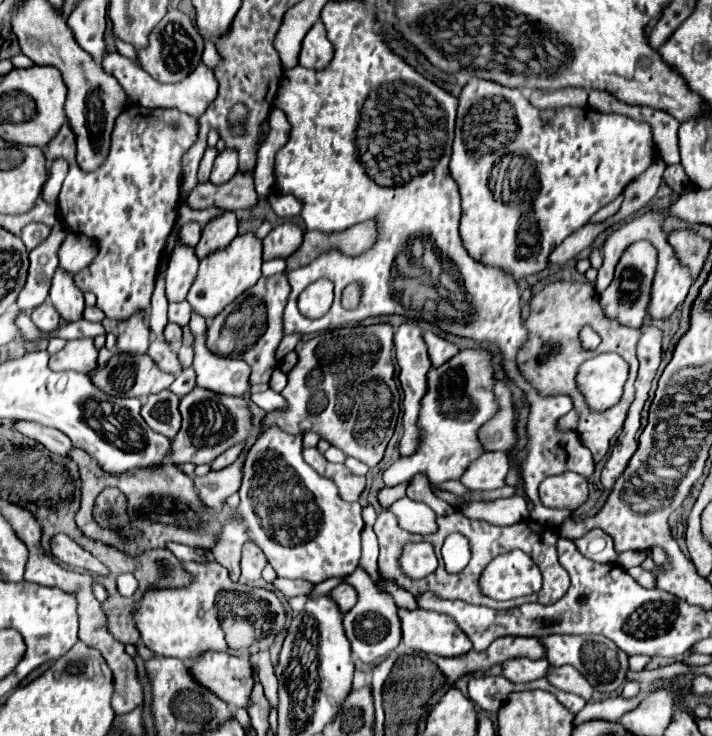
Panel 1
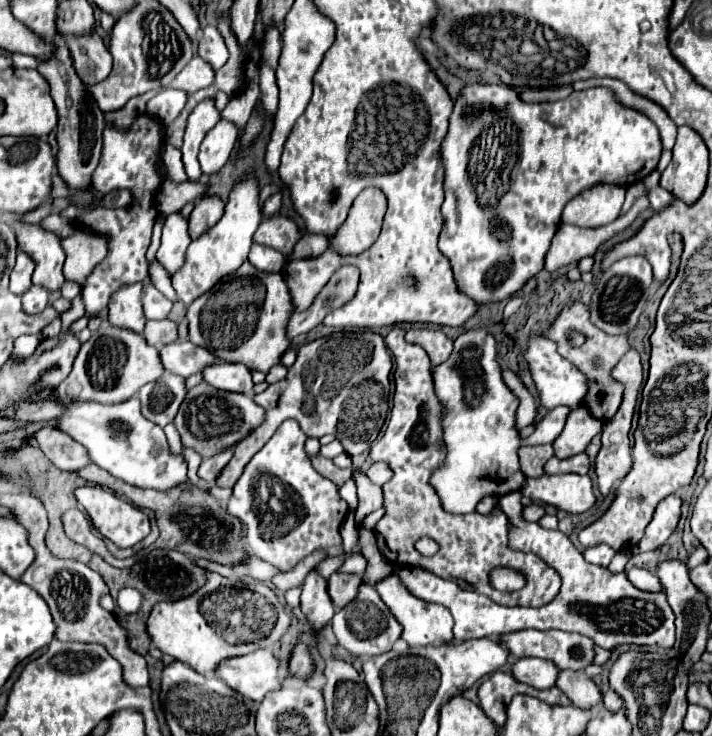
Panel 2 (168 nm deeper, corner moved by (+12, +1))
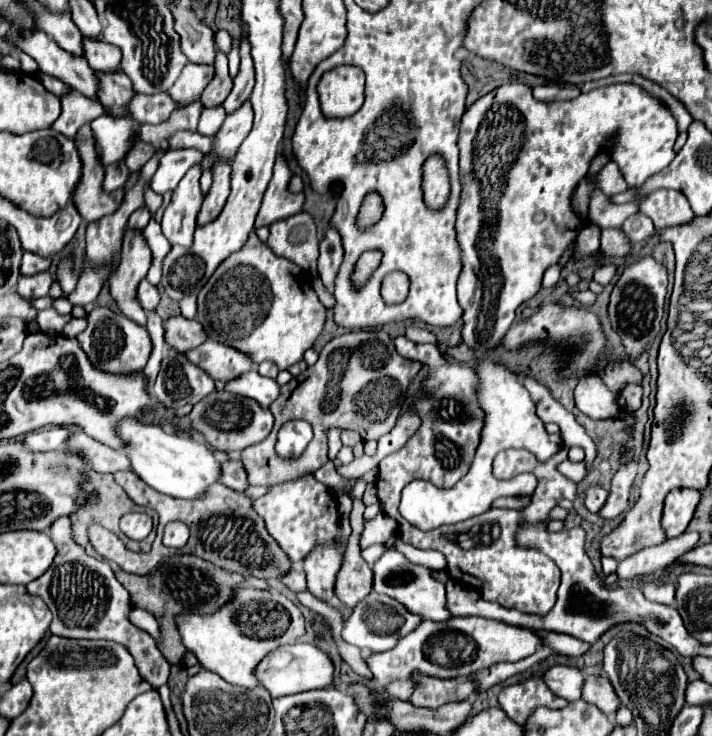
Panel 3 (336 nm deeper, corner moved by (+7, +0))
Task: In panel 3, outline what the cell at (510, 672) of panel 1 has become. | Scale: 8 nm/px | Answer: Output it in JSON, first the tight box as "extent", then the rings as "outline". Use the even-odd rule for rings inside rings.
{"extent":[543,665,585,701],"outline":[[[553,665],[545,675],[543,681],[549,685],[549,689],[567,701],[581,699],[581,689],[585,683],[585,677],[577,667],[567,665]]]}

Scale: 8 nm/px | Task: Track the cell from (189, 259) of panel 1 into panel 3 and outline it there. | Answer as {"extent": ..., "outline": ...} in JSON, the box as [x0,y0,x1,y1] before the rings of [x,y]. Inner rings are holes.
{"extent":[161,163,205,247],"outline":[[[201,163],[193,165],[185,173],[177,189],[173,191],[171,203],[165,209],[165,215],[161,219],[161,229],[171,245],[189,247],[193,243],[195,217],[205,197],[199,189],[199,177],[201,177]]]}

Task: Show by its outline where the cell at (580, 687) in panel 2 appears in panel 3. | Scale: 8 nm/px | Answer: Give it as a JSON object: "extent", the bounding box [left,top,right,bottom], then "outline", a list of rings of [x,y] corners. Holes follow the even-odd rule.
{"extent":[583,675,619,715],"outline":[[[589,675],[583,685],[583,699],[587,703],[597,705],[603,713],[615,715],[619,709],[619,697],[613,691],[613,685],[609,685],[609,679],[603,675]]]}

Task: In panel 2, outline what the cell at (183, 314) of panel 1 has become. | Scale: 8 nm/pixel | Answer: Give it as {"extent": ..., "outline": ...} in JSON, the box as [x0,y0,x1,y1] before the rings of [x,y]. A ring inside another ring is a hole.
{"extent":[144,286,172,320],"outline":[[[154,286],[144,288],[144,316],[148,320],[164,320],[168,318],[172,310],[172,302],[164,298],[162,292],[158,292]]]}

